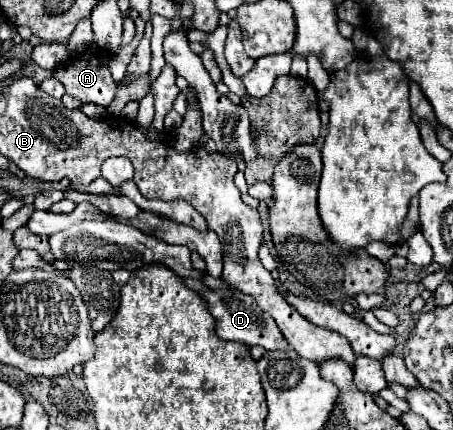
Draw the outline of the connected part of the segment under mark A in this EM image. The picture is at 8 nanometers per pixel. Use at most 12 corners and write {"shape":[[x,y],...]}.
{"shape":[[109,55],[73,57],[53,77],[81,103],[107,107],[115,95]]}

